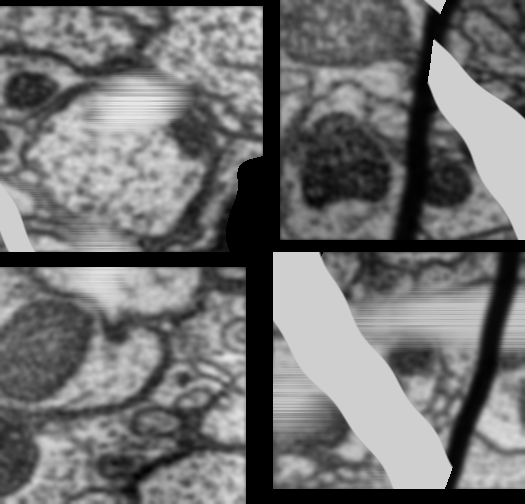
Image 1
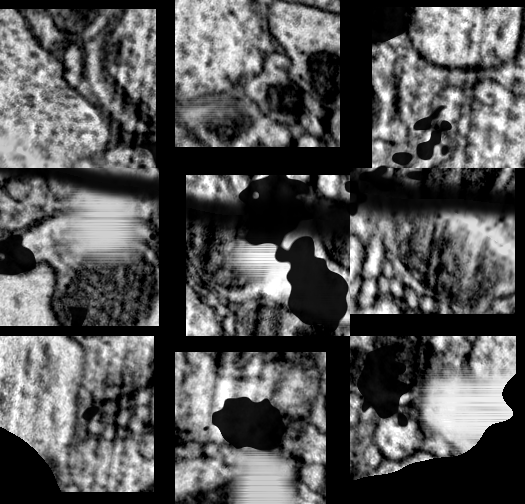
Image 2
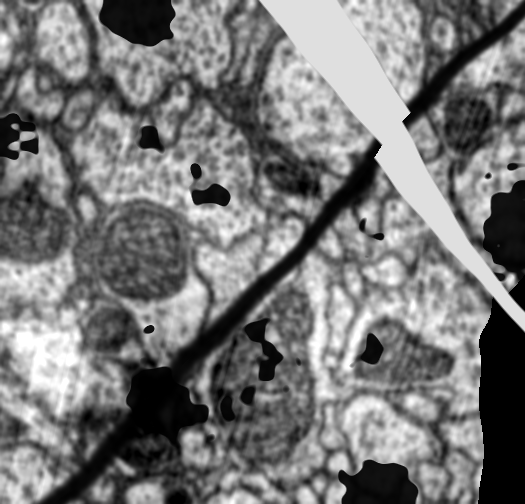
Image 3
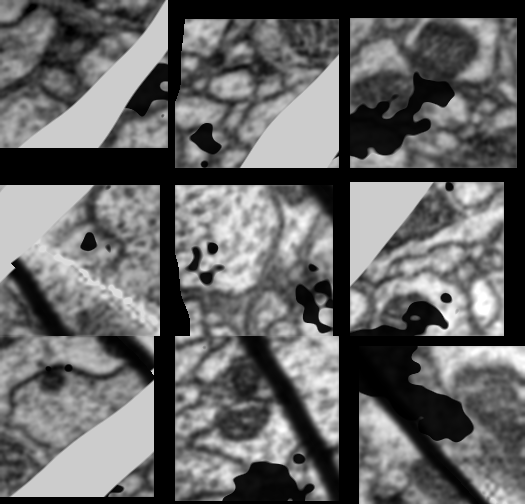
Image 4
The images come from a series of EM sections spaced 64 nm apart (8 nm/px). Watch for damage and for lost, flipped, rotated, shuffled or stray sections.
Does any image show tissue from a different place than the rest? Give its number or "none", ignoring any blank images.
none

